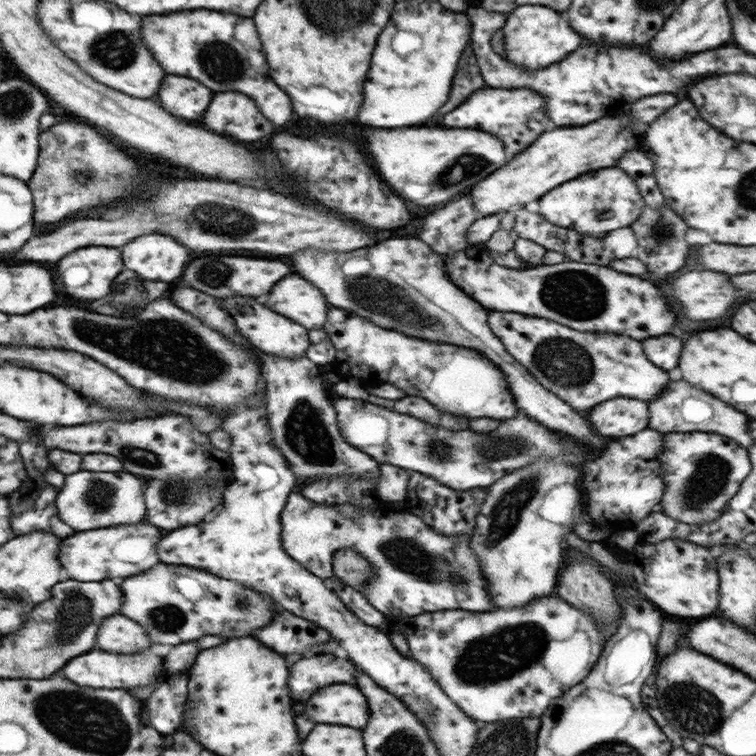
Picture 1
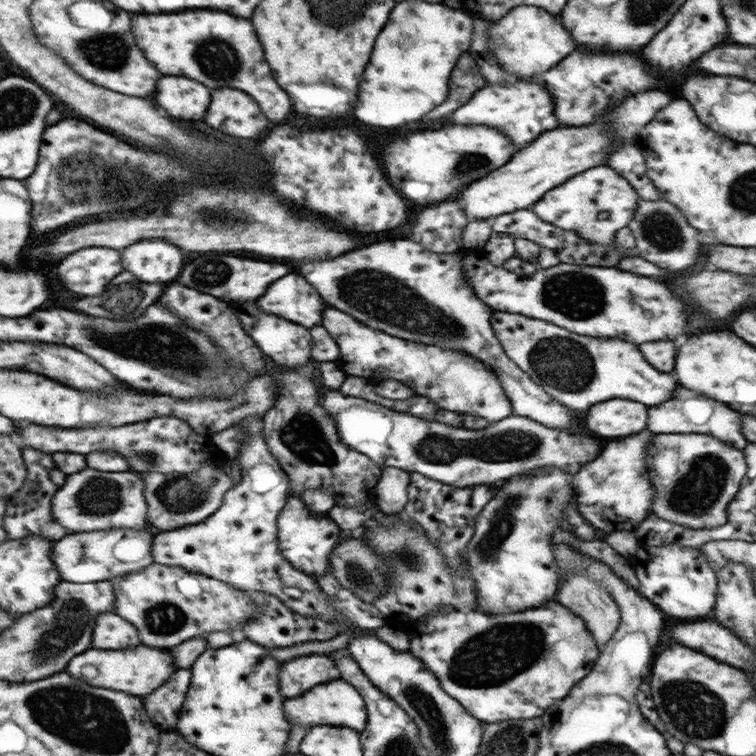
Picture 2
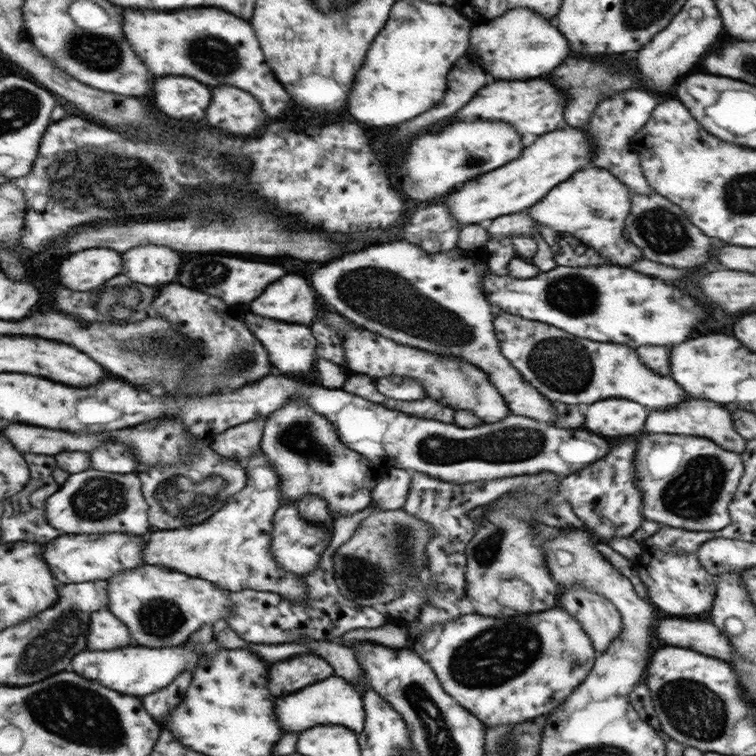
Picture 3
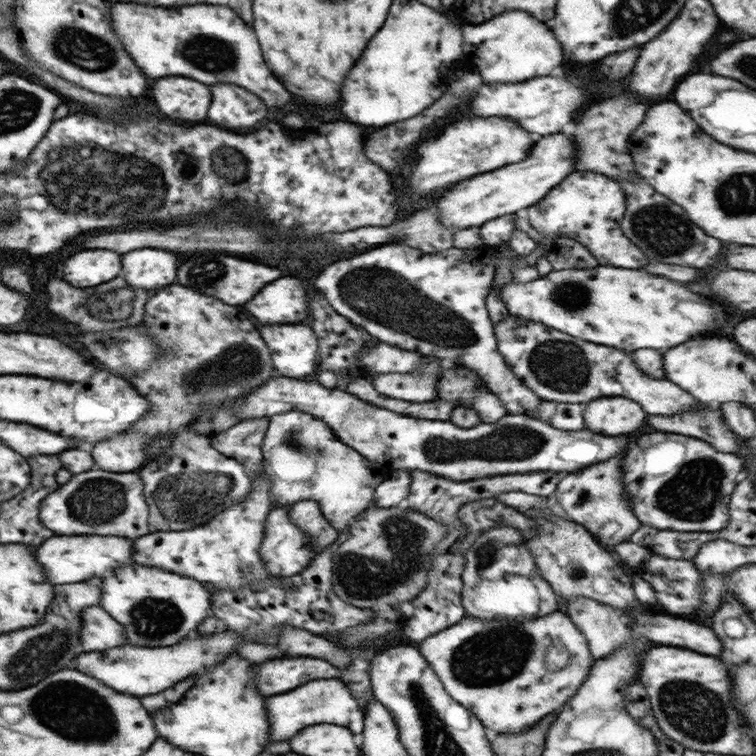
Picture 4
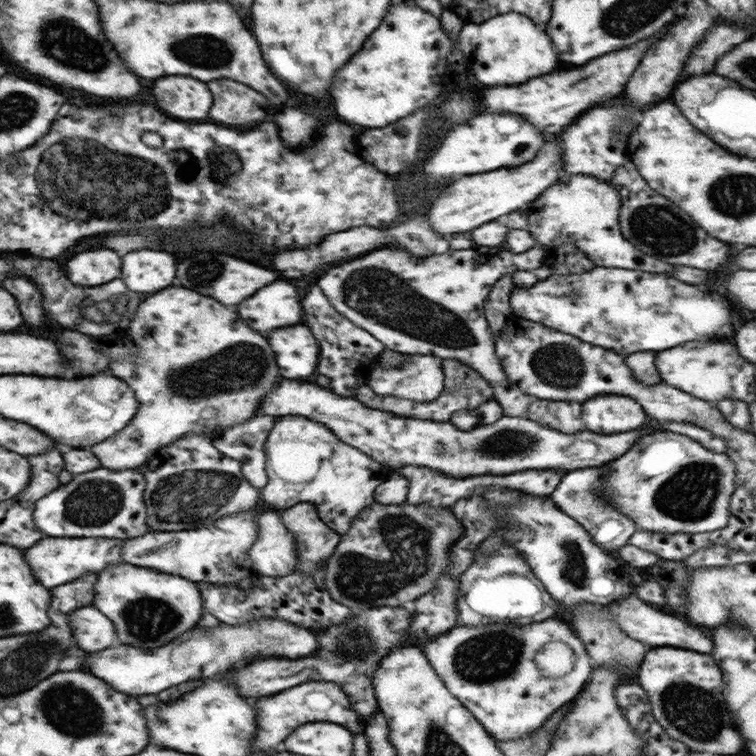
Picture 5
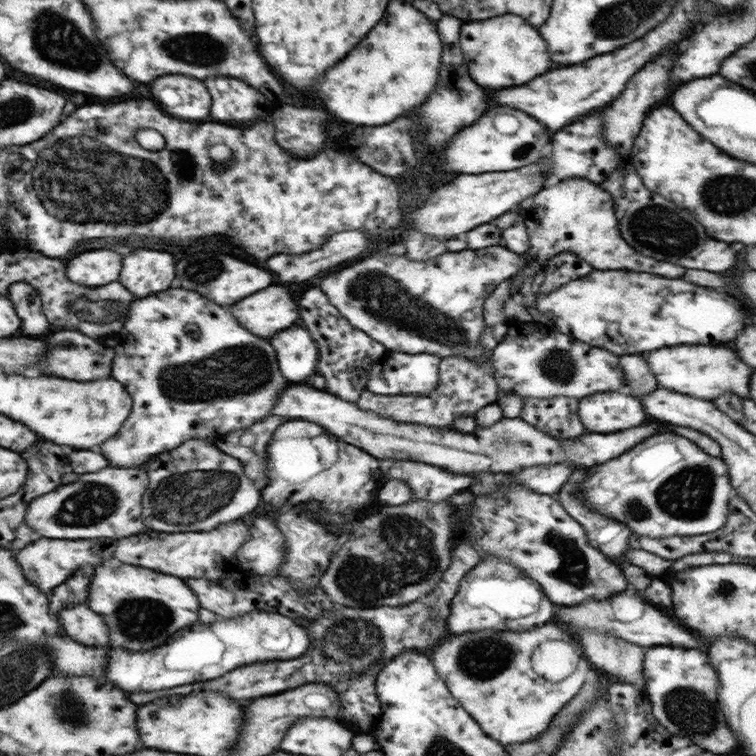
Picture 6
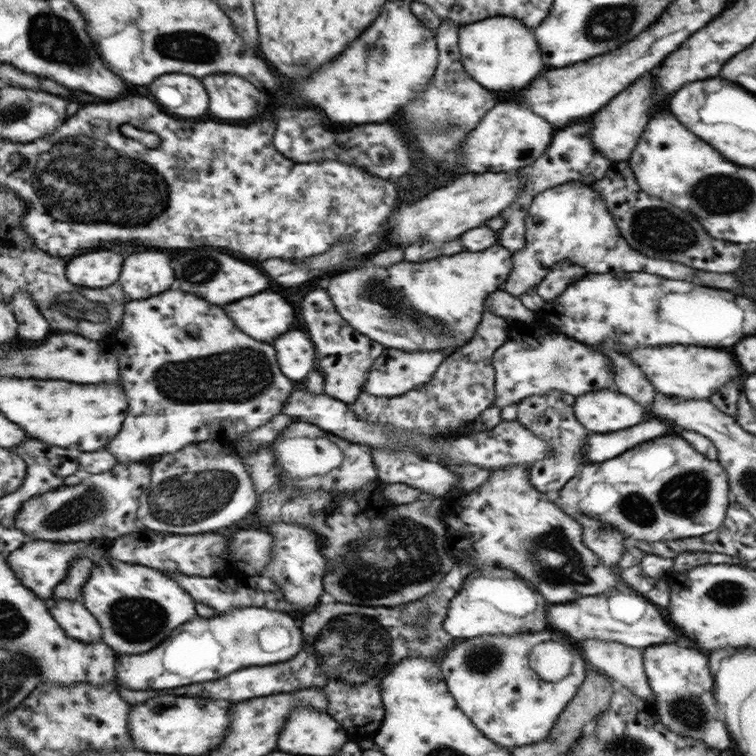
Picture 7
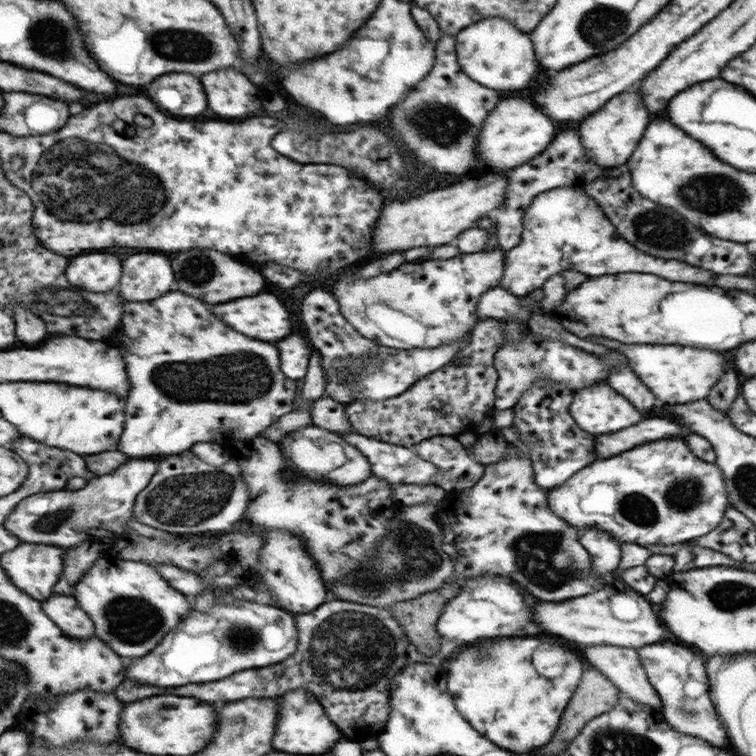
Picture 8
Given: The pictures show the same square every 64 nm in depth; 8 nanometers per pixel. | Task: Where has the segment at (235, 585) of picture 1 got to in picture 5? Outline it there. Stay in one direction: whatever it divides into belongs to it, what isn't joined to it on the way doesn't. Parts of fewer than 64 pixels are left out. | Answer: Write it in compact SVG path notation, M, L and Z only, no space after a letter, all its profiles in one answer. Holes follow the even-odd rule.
M125 562L119 568L109 566L101 572L93 605L116 624L119 644L145 650L165 646L180 635L197 630L206 612L196 581Z

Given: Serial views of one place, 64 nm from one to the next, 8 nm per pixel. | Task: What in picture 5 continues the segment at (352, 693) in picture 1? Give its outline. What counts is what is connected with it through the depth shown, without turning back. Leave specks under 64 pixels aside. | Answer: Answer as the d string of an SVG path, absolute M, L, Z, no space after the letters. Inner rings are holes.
M307 681L269 696L257 700L257 738L255 738L255 752L273 750L293 728L301 726L303 722L333 722L352 732L353 736L364 731L364 722L357 719L357 713L353 711L353 704L349 703L347 694L341 687L333 682Z

